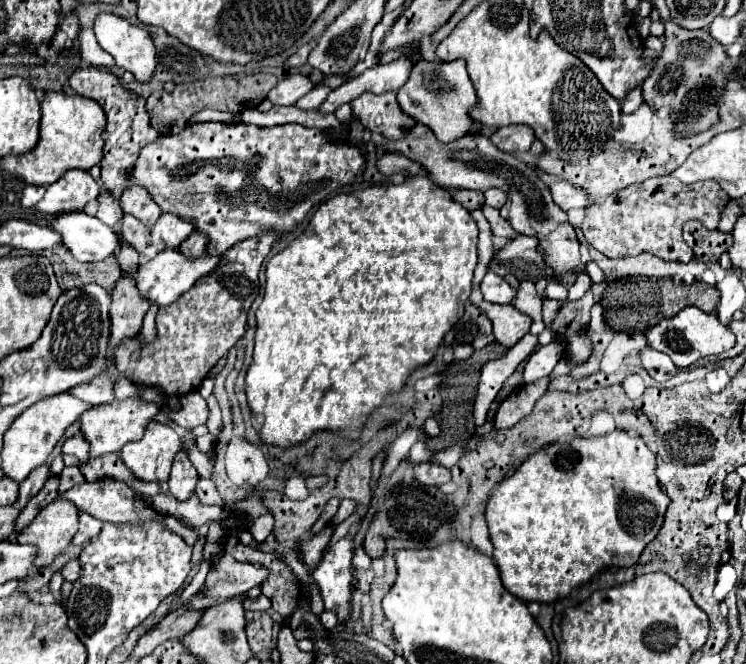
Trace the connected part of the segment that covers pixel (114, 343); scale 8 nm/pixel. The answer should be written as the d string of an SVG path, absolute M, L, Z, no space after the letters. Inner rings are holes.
M122 274L110 304L110 342L108 348L114 352L124 340L134 338L142 328L142 318L148 310L148 302L136 292L134 278Z

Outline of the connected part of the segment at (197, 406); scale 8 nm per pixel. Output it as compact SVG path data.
M190 392L188 396L180 398L180 408L170 412L170 420L174 420L178 426L184 426L188 430L204 424L208 418L206 400L198 392Z

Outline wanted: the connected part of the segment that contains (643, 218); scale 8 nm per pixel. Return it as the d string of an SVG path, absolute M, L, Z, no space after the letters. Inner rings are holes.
M660 176L646 180L638 186L620 190L602 204L594 204L586 210L582 232L588 244L608 258L626 258L650 252L670 262L690 262L694 258L692 248L682 238L682 228L688 220L700 220L708 230L718 230L722 210L728 206L730 196L714 180L702 180L684 184L674 176Z

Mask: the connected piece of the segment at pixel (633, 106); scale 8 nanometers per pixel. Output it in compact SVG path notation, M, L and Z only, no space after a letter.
M636 88L636 92L628 92L628 96L620 104L622 104L622 112L624 114L636 112L640 108L640 104L642 104L642 92L640 92L640 88Z

